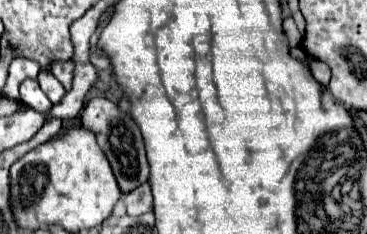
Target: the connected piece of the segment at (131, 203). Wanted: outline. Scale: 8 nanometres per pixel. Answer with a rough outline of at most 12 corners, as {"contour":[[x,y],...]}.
{"contour":[[150,182],[122,196],[130,216],[152,212]]}

